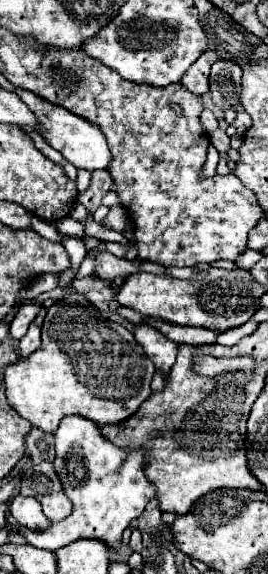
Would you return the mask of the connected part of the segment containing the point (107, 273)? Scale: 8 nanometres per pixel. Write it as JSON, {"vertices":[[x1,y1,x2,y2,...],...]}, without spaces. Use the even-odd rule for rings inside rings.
{"vertices":[[88,251,88,255,92,255,96,259,96,267,94,267,94,275,98,275,100,279,112,283,118,275,132,275,140,263,134,263,134,261,128,261,128,259,120,259,120,257,114,257,106,251]]}

